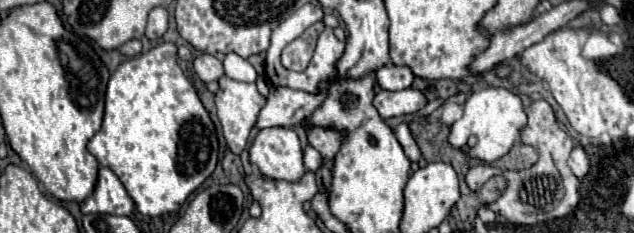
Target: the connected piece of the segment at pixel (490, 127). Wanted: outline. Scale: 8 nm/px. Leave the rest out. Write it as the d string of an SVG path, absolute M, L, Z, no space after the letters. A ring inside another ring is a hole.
M480 88L468 96L464 104L464 116L450 126L448 140L454 148L462 150L470 158L478 158L482 162L492 164L510 152L516 138L520 138L524 126L526 114L518 94L506 88ZM470 136L474 136L474 144L470 144Z

